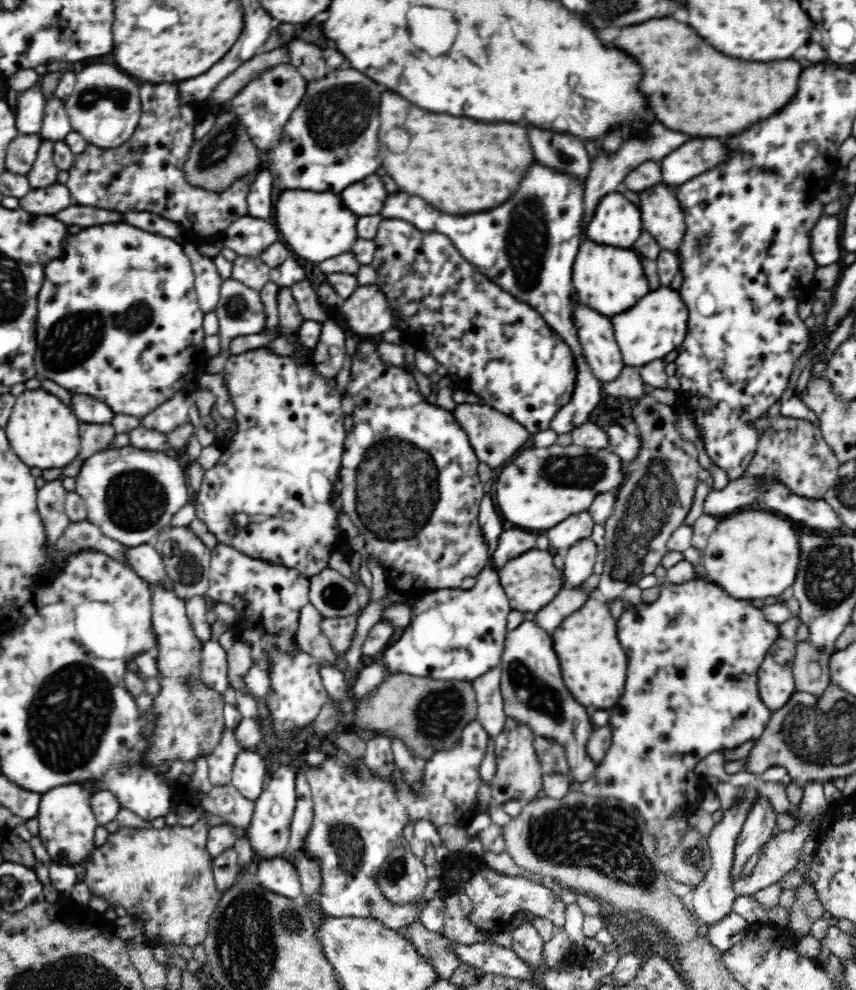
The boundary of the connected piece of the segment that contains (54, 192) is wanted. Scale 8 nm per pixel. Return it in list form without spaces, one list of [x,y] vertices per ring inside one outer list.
[[[56,182],[46,188],[32,188],[26,196],[19,198],[19,206],[35,215],[50,215],[71,205],[71,192],[64,183]]]

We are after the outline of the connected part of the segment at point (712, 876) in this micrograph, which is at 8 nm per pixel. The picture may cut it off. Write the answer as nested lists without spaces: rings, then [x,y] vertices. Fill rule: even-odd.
[[[747,785],[737,796],[731,806],[724,811],[724,815],[720,822],[716,823],[707,837],[708,846],[711,856],[711,866],[705,874],[705,878],[696,886],[693,892],[694,898],[692,908],[698,914],[700,921],[705,928],[706,926],[722,920],[726,914],[732,912],[732,900],[737,898],[733,884],[731,884],[730,868],[732,868],[732,860],[734,860],[734,846],[736,846],[736,838],[742,831],[742,828],[748,818],[748,812],[752,810],[752,806],[756,799],[760,797],[760,793],[756,791],[756,787]]]

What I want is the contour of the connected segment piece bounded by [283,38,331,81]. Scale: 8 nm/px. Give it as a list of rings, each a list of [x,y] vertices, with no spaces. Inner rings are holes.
[[[296,38],[288,46],[283,47],[288,48],[289,64],[298,69],[298,72],[302,73],[307,81],[318,80],[330,72],[331,68],[324,62],[322,50],[318,46]]]

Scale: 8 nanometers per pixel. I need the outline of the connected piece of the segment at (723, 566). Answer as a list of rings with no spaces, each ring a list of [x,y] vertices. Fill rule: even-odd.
[[[748,510],[720,517],[718,526],[710,534],[707,546],[703,550],[702,563],[711,582],[721,586],[730,596],[738,599],[760,600],[778,596],[794,584],[799,560],[800,542],[796,529],[792,528],[790,521],[780,519],[772,512]]]

